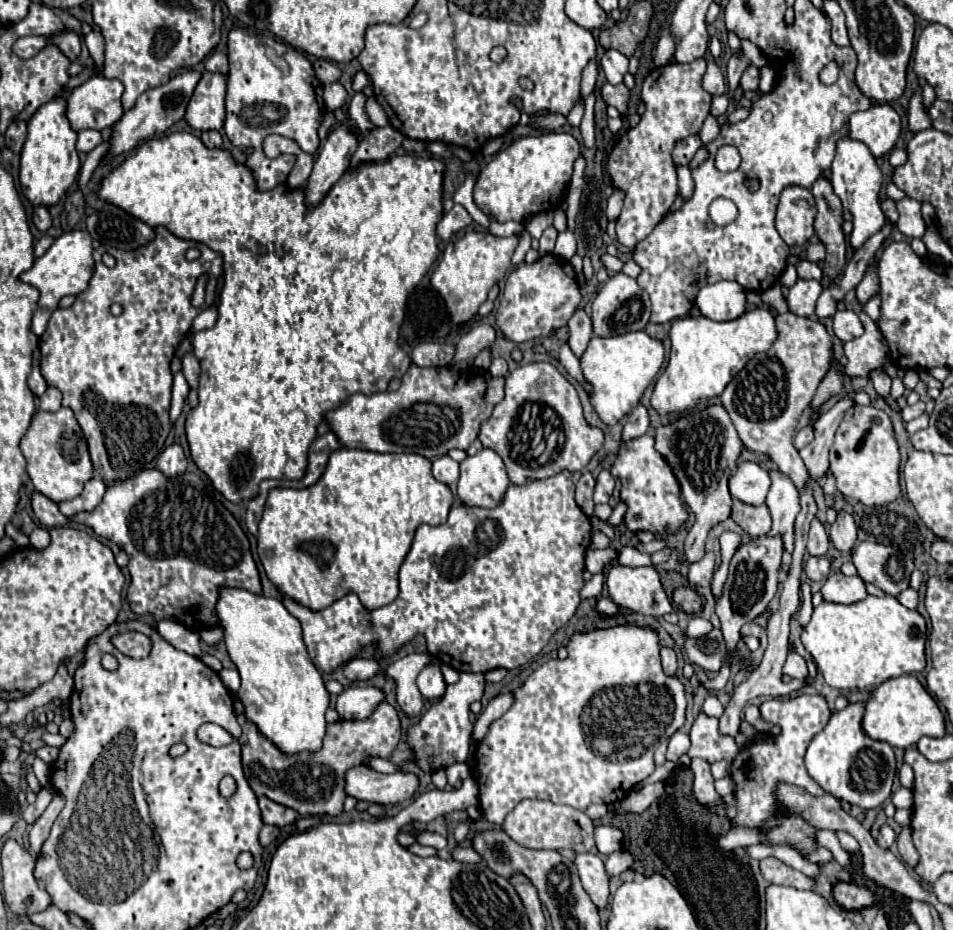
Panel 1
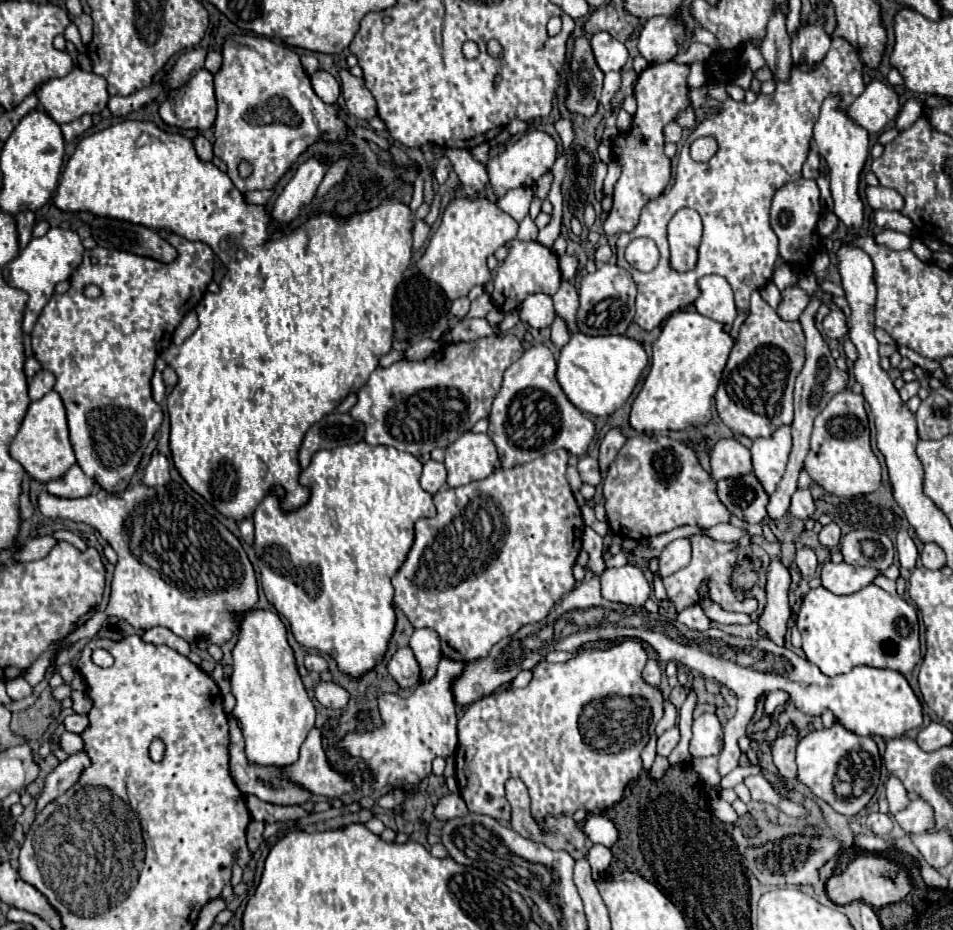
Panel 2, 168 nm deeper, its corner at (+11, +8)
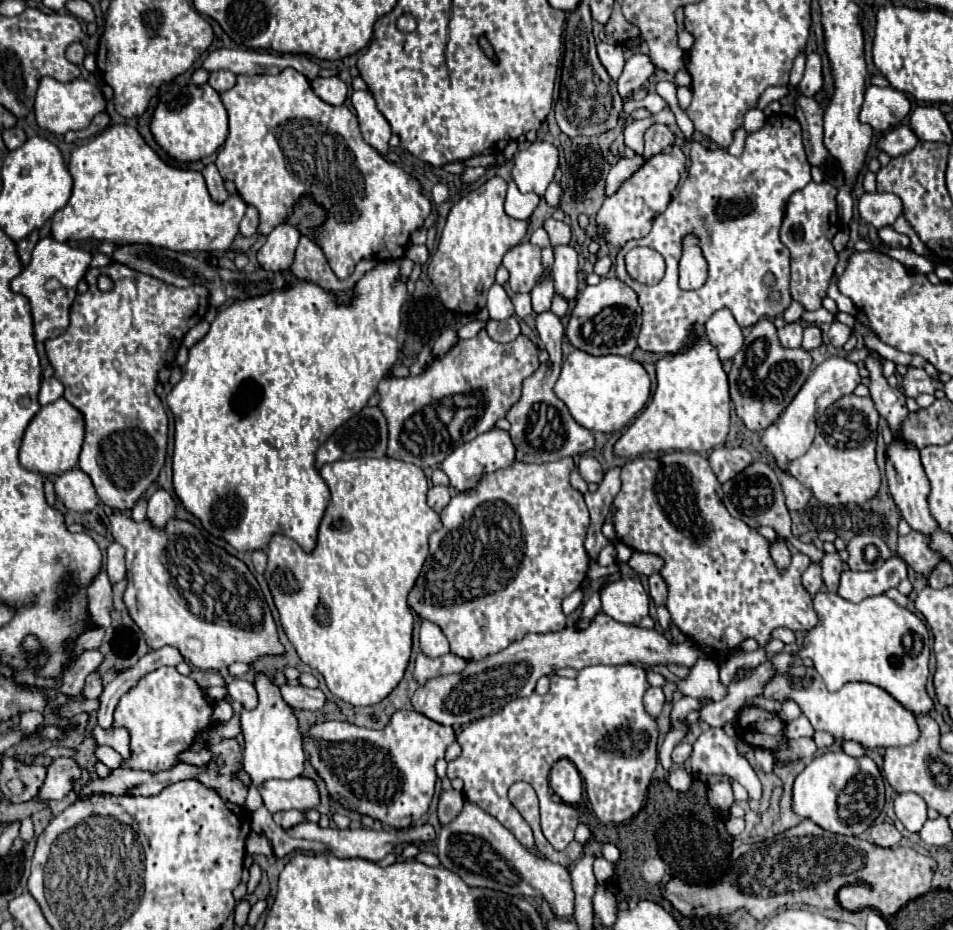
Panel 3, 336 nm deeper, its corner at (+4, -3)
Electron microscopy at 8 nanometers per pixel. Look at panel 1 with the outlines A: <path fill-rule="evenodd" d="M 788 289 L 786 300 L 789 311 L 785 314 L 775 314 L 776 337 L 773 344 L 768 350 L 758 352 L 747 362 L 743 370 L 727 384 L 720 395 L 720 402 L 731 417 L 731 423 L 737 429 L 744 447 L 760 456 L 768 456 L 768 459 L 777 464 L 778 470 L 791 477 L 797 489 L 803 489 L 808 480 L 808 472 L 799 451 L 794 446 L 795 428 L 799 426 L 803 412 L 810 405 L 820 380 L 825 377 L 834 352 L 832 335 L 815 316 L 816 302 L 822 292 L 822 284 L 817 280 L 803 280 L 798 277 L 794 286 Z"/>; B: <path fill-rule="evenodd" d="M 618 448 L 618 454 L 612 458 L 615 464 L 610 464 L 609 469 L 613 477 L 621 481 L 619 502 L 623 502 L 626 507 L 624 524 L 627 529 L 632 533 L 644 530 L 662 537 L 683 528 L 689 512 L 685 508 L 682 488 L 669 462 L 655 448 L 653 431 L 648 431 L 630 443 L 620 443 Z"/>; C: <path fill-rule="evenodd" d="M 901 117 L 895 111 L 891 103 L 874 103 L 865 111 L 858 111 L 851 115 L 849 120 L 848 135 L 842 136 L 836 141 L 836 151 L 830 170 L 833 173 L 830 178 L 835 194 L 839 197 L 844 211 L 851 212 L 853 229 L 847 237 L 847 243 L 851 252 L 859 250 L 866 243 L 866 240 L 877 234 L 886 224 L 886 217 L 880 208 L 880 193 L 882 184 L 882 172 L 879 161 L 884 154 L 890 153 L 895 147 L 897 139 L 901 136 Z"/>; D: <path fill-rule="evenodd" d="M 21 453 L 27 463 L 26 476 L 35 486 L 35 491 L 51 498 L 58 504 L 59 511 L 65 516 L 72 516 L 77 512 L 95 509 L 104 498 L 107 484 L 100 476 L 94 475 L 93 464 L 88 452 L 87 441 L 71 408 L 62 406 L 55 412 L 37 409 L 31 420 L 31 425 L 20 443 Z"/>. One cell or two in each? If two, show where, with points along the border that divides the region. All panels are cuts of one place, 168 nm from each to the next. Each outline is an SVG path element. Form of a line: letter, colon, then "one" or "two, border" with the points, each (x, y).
A: two, border (789, 311), (801, 317), (814, 316)
B: one
C: two, border (847, 135), (862, 141), (879, 160)
D: two, border (93, 474), (77, 495), (71, 499), (65, 499), (58, 504)

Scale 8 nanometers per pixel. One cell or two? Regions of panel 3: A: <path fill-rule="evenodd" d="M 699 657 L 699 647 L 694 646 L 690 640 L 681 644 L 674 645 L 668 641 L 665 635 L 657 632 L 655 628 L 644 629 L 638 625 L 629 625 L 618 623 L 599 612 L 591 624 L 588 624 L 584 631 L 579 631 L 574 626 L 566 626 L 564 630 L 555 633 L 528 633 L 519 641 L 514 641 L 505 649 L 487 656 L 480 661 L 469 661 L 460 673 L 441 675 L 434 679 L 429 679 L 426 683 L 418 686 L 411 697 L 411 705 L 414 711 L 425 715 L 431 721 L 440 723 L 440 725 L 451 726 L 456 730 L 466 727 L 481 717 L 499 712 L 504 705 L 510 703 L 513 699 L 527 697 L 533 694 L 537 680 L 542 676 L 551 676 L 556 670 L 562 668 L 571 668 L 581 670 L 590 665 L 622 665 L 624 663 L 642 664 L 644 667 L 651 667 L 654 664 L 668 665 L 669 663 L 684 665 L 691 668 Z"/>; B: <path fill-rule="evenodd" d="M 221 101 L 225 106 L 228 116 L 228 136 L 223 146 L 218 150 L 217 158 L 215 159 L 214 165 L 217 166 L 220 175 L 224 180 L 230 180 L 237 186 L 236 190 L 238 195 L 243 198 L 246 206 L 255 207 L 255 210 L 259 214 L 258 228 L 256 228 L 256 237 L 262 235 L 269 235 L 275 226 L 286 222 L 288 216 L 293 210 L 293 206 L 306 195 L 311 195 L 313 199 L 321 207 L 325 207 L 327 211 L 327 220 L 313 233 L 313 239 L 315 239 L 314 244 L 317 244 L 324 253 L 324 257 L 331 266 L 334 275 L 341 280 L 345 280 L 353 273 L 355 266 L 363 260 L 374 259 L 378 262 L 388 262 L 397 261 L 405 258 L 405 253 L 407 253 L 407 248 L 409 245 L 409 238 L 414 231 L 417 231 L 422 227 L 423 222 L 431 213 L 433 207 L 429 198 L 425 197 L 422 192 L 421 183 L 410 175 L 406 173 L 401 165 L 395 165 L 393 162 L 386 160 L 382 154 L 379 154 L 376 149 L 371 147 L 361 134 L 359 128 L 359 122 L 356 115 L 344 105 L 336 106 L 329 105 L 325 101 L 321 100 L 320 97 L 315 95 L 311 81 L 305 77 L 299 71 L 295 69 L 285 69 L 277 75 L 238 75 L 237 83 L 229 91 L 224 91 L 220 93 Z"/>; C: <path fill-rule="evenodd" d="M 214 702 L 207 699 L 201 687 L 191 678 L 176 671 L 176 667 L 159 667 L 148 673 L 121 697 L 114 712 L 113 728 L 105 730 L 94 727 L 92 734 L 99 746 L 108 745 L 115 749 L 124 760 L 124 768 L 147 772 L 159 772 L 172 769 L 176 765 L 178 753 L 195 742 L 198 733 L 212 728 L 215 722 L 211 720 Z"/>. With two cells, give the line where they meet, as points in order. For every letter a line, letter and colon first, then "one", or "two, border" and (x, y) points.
A: one
B: one
C: two, border (113, 728), (115, 726), (123, 726), (129, 733), (130, 755), (124, 760)

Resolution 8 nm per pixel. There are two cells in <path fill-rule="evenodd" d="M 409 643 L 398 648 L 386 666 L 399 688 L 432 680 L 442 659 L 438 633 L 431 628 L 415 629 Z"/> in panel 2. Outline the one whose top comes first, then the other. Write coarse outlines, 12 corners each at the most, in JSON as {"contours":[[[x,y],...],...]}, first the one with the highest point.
{"contours":[[[415,629],[409,643],[420,682],[432,680],[442,659],[438,633]],[[409,646],[398,648],[386,669],[399,688],[420,683]]]}

